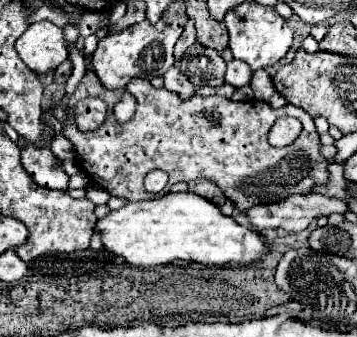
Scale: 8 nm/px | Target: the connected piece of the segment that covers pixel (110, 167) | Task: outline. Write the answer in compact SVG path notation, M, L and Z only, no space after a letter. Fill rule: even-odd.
M86 71L80 85L72 97L62 97L60 101L50 101L50 109L64 107L66 125L62 135L74 145L78 165L98 187L106 189L110 195L142 201L154 199L156 195L144 189L144 177L152 169L162 169L168 173L170 181L166 191L178 181L208 179L214 181L226 199L230 199L240 213L246 213L254 205L276 203L294 193L310 193L314 183L324 183L328 179L328 161L320 153L320 139L312 117L294 107L284 105L282 109L272 109L266 101L244 101L236 103L224 97L202 97L196 95L190 101L180 101L168 89L156 89L150 81L132 79L126 89L138 103L134 117L128 123L118 123L112 113L108 113L108 123L92 133L80 133L72 119L72 103L84 97L102 97L110 107L114 107L122 91L110 91L102 87L92 71ZM290 115L302 123L300 137L282 149L268 143L268 131L274 121Z

